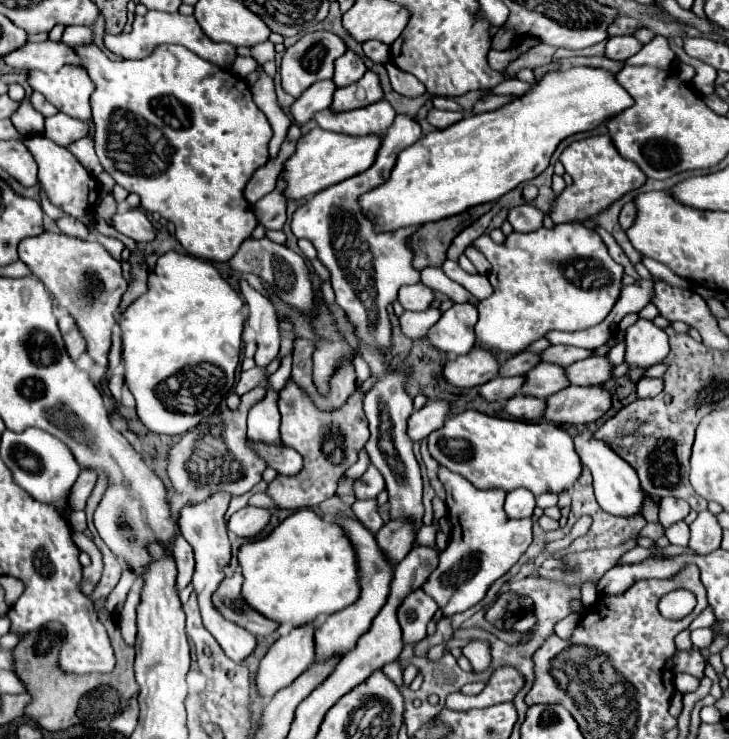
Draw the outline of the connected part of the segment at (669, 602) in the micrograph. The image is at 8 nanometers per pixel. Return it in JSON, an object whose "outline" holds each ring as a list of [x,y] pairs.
{"outline":[[[678,589],[670,591],[660,601],[660,613],[667,619],[678,620],[690,614],[694,609],[694,595],[690,591]]]}

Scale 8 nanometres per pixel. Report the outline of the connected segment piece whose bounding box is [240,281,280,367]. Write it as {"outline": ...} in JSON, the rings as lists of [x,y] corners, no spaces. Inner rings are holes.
{"outline":[[[240,281],[240,289],[250,311],[246,322],[254,329],[256,341],[258,341],[258,351],[254,359],[258,367],[266,367],[278,355],[278,349],[280,349],[278,317],[272,303],[256,289],[252,289],[246,281]]]}

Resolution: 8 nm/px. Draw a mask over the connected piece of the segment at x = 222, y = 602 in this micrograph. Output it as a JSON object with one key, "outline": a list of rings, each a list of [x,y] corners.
{"outline":[[[234,571],[218,585],[218,589],[212,595],[212,603],[214,603],[216,611],[224,619],[234,621],[236,625],[244,627],[246,631],[250,631],[254,635],[266,637],[272,631],[276,631],[278,625],[274,625],[274,621],[266,621],[266,617],[262,617],[260,613],[254,613],[254,609],[250,609],[242,601],[240,587],[242,587],[242,575],[240,575],[240,571]]]}

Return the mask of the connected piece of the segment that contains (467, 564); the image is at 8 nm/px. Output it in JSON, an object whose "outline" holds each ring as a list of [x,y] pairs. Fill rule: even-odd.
{"outline":[[[440,467],[438,479],[446,489],[448,521],[452,525],[448,547],[440,553],[438,567],[424,585],[446,617],[466,611],[484,599],[490,585],[500,579],[524,555],[532,543],[532,519],[508,519],[504,513],[504,493],[500,489],[480,491],[468,479]]]}

